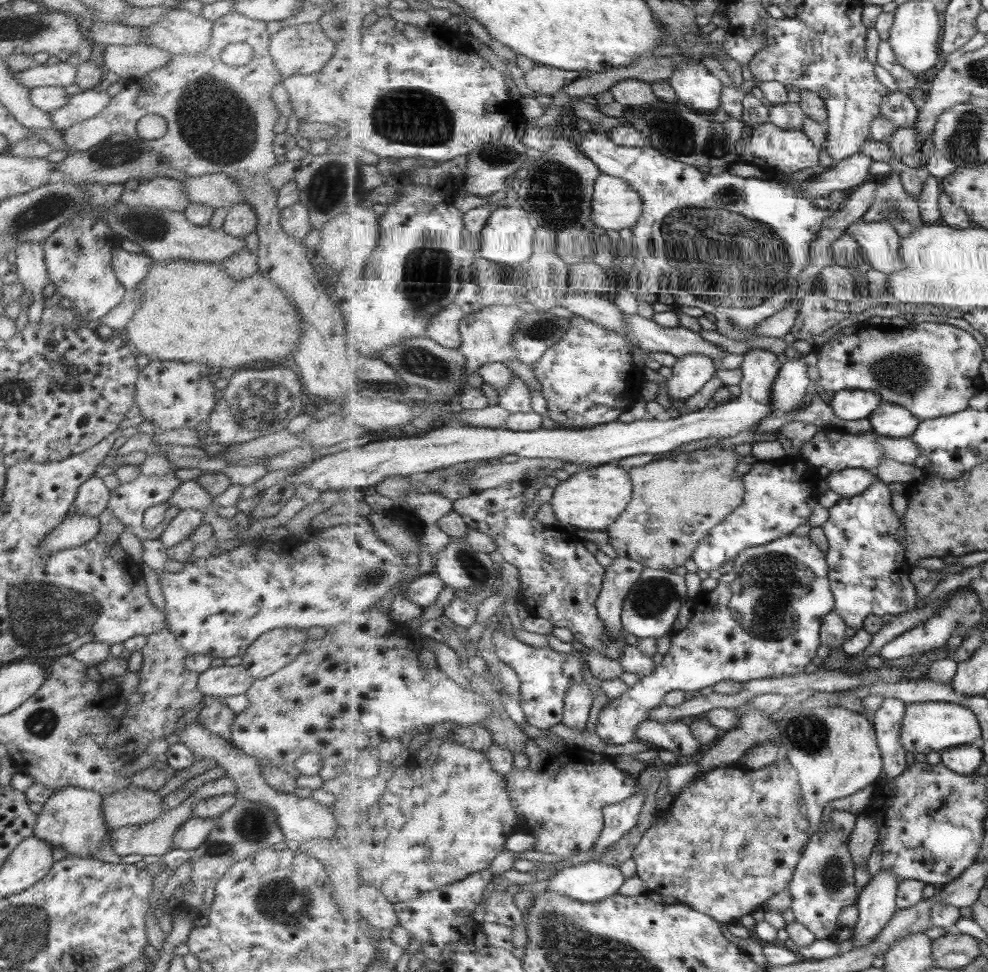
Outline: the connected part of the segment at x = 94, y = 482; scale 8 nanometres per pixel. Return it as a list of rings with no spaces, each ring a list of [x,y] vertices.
[[[91,475],[79,485],[72,502],[75,513],[97,517],[106,508],[110,491],[101,479]]]

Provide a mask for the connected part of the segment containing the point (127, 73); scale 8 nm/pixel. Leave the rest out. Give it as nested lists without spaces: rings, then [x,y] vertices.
[[[141,42],[132,45],[105,45],[102,68],[129,81],[145,71],[149,72],[149,69],[165,64],[170,56],[171,54],[156,46]]]

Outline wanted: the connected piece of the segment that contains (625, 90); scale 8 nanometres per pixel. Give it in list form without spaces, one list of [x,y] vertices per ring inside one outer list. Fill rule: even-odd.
[[[637,79],[622,80],[609,91],[613,94],[613,98],[626,109],[633,106],[647,106],[647,104],[650,107],[656,105],[659,100],[648,82]]]

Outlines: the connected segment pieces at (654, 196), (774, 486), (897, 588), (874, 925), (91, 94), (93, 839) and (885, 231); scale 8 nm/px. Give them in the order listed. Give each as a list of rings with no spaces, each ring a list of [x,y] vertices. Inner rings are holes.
[[[589,131],[582,134],[580,140],[580,150],[592,160],[592,162],[601,170],[601,173],[607,174],[609,177],[618,177],[627,181],[641,197],[644,198],[645,210],[643,216],[639,218],[639,222],[631,228],[632,232],[632,256],[635,258],[635,266],[639,270],[640,289],[638,290],[637,300],[645,301],[649,304],[660,302],[661,304],[669,304],[679,310],[681,306],[696,306],[703,308],[705,312],[715,314],[721,320],[721,334],[735,338],[735,340],[748,340],[748,332],[756,332],[756,328],[765,320],[778,314],[788,308],[791,298],[799,293],[799,276],[801,272],[810,269],[812,263],[812,244],[818,239],[819,232],[824,228],[824,223],[831,218],[832,212],[825,209],[822,202],[807,198],[807,193],[804,190],[795,186],[793,182],[785,184],[773,180],[761,180],[761,178],[741,178],[731,174],[729,170],[718,176],[707,174],[698,170],[695,166],[687,165],[679,160],[673,160],[663,156],[659,150],[647,145],[645,148],[631,148],[615,144],[611,140],[610,134],[595,133]]]
[[[782,457],[771,461],[757,460],[742,476],[745,494],[741,503],[710,535],[701,540],[694,550],[692,560],[705,572],[717,570],[729,560],[734,560],[741,551],[765,546],[784,536],[793,534],[799,526],[807,524],[819,506],[821,480],[818,468],[805,457]]]
[[[878,479],[855,498],[839,498],[828,508],[828,519],[821,526],[829,544],[826,559],[835,597],[834,611],[856,631],[863,629],[867,616],[899,616],[917,606],[918,589],[910,579],[913,565],[898,541],[902,520],[894,510],[892,498],[888,484]]]
[[[887,869],[881,870],[864,886],[856,904],[859,919],[852,929],[854,948],[863,948],[877,939],[898,911],[897,896],[901,880]]]
[[[97,88],[69,95],[67,102],[58,109],[48,112],[52,126],[57,131],[91,118],[109,102],[109,95]]]
[[[63,787],[52,794],[42,804],[42,808],[36,814],[35,824],[32,828],[32,835],[48,842],[53,847],[62,848],[69,855],[77,855],[92,858],[92,852],[97,850],[100,842],[109,837],[109,830],[104,823],[100,809],[101,795],[92,790],[85,790],[77,787]]]
[[[865,220],[850,224],[845,234],[857,239],[870,266],[886,276],[907,268],[900,255],[901,236],[891,222]]]

